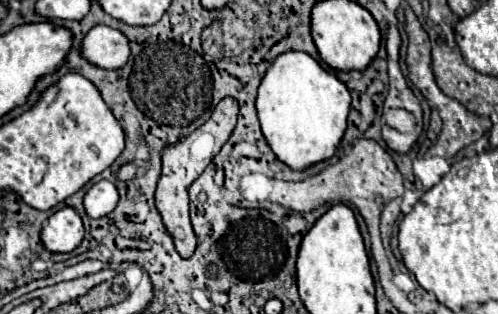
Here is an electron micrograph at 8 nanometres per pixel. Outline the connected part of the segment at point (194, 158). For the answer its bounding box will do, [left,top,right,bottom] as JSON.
[156,98,238,258]

